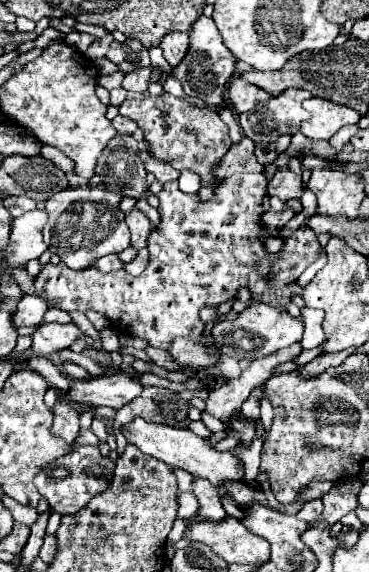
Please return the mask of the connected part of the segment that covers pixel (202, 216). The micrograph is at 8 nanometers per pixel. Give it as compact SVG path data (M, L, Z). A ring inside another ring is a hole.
M263 174L231 176L219 184L211 200L201 202L197 194L181 192L177 182L167 182L159 192L161 224L149 236L151 260L141 276L131 276L125 270L105 274L97 268L75 272L59 262L41 270L35 278L35 290L65 312L97 310L115 330L147 338L151 346L163 350L169 350L171 340L179 336L199 338L205 328L199 310L205 304L213 306L233 299L241 286L249 286L257 302L285 308L291 300L287 286L317 260L321 246L313 230L299 228L285 240L279 254L265 250L265 244L257 238L265 186ZM261 272L275 274L265 276Z

